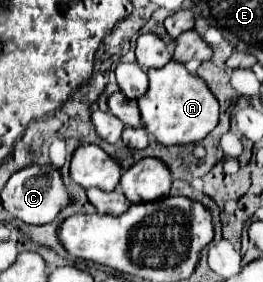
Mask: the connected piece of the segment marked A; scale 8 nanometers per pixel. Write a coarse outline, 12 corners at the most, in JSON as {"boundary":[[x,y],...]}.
{"boundary":[[173,60],[149,72],[145,130],[201,142],[219,122],[207,84]]}

